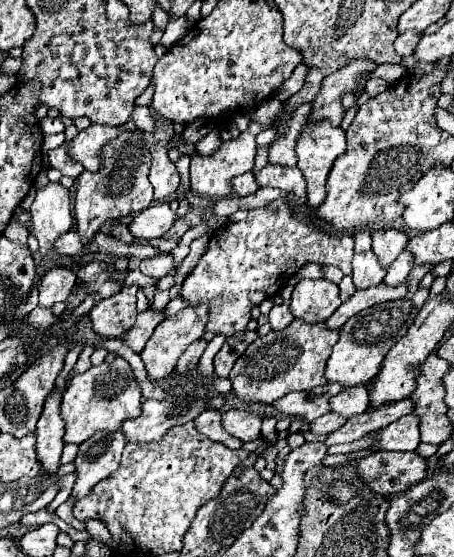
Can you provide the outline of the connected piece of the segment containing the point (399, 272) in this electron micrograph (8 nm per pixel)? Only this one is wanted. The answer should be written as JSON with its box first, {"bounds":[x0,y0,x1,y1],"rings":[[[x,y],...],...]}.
{"bounds":[383,250,413,286],"rings":[[[403,250],[403,252],[397,256],[397,260],[389,266],[387,276],[385,276],[383,282],[389,284],[389,286],[399,286],[401,282],[407,280],[411,268],[413,268],[413,256],[411,256],[409,250]]]}

